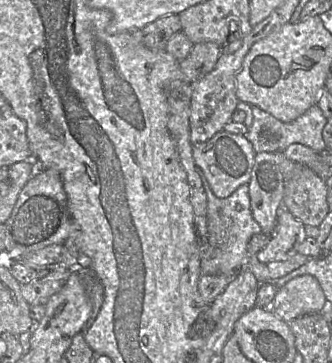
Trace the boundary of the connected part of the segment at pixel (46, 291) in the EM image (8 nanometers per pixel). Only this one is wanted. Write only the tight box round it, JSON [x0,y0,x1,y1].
[22,271,73,305]

